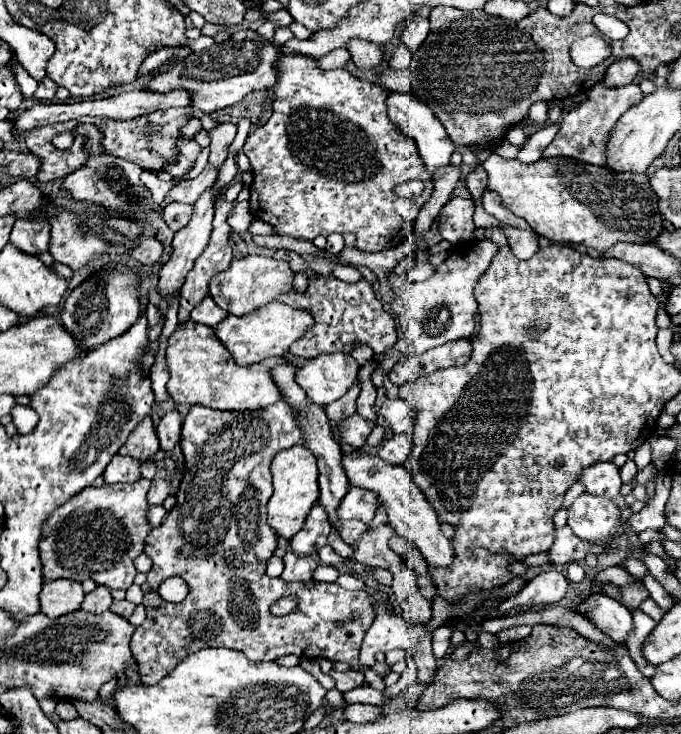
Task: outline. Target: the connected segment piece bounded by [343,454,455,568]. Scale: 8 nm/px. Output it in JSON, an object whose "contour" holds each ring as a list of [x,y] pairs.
{"contour":[[[343,454],[343,468],[345,468],[347,478],[349,478],[351,484],[377,492],[377,496],[381,500],[381,506],[387,512],[389,524],[393,524],[393,528],[397,530],[399,536],[417,544],[421,556],[425,558],[425,562],[429,566],[449,568],[453,564],[453,558],[455,558],[453,544],[441,532],[437,512],[431,508],[429,500],[417,488],[417,484],[413,482],[413,478],[411,478],[411,474],[407,472],[405,466],[393,466],[393,464],[387,464],[387,462],[379,460],[379,456],[369,456],[369,454],[361,454],[359,458]]]}

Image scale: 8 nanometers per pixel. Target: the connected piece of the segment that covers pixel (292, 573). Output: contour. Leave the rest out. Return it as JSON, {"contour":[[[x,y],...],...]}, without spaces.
{"contour":[[[287,552],[283,556],[283,562],[285,562],[285,570],[283,570],[281,578],[287,582],[295,582],[295,580],[307,582],[313,578],[315,568],[319,566],[313,556],[299,556],[295,552]]]}

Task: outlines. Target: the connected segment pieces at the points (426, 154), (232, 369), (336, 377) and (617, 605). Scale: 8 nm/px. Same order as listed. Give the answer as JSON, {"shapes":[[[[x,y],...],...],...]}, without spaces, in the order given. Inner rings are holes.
{"shapes":[[[[391,92],[387,98],[387,112],[389,118],[403,130],[407,132],[419,146],[419,156],[427,168],[427,172],[431,174],[431,178],[435,176],[435,170],[445,168],[449,164],[451,154],[455,152],[455,144],[451,144],[451,140],[447,140],[447,132],[443,132],[443,126],[439,124],[439,120],[435,120],[435,114],[431,112],[431,108],[427,108],[423,102],[419,102],[415,96],[411,94],[399,94],[399,92]]],[[[187,322],[185,326],[177,326],[169,338],[167,366],[171,378],[167,382],[167,392],[175,404],[203,404],[215,410],[259,410],[283,398],[271,376],[271,368],[287,362],[289,360],[281,356],[249,366],[239,366],[235,360],[231,360],[231,352],[227,352],[225,344],[215,336],[213,328]]],[[[321,354],[307,360],[295,374],[295,382],[307,392],[313,404],[325,408],[339,400],[355,382],[359,364],[351,354]]],[[[591,594],[581,610],[591,616],[589,620],[615,642],[627,642],[627,636],[633,628],[633,616],[631,610],[627,610],[621,602],[605,594]]]]}

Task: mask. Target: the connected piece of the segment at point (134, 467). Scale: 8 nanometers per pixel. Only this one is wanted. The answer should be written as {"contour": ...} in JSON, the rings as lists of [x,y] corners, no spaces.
{"contour":[[[117,454],[111,458],[105,474],[105,484],[115,484],[115,482],[137,482],[141,478],[139,474],[139,462],[131,456],[121,456]]]}

